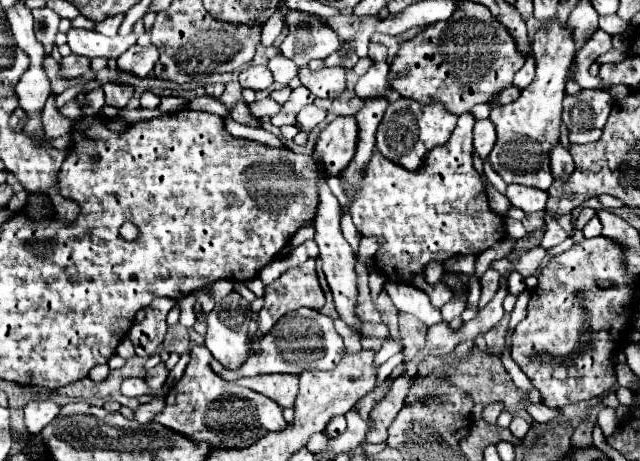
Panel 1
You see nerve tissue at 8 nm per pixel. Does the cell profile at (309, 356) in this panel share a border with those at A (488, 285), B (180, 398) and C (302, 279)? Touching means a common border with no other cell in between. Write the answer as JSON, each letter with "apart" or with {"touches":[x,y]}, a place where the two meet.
{"A":"apart","B":{"touches":[226,379]},"C":{"touches":[280,317]}}

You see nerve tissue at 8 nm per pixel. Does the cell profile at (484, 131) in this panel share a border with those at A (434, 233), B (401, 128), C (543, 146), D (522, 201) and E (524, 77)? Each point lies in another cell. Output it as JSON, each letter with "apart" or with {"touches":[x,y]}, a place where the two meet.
{"A":{"touches":[473,135]},"B":"apart","C":{"touches":[495,133]},"D":"apart","E":"apart"}

